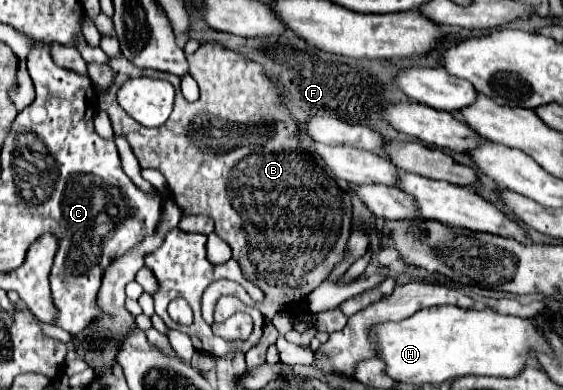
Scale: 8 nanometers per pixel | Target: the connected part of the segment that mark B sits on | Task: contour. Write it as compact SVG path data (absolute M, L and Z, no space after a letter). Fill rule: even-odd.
M204 42L190 56L188 64L192 78L200 86L198 102L184 100L176 76L150 68L136 68L122 54L112 56L108 58L108 66L114 72L114 82L98 96L98 106L110 116L114 134L128 140L140 166L156 168L166 176L168 188L184 214L206 214L214 218L216 234L230 244L234 260L240 262L244 276L264 292L264 300L256 306L266 318L272 318L318 288L330 276L334 266L344 260L352 230L350 194L342 190L336 180L316 164L314 156L300 146L300 128L284 106L284 88L272 82L258 62L220 46L218 42ZM136 76L168 80L176 88L174 110L158 128L144 128L136 120L128 120L128 114L116 102L116 90L128 78Z

